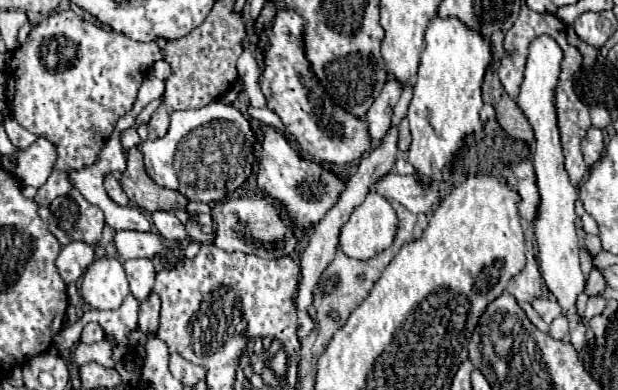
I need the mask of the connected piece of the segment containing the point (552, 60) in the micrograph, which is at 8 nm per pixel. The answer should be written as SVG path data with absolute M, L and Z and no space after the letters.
M537 37L529 47L529 59L525 67L525 81L521 85L521 93L517 97L517 105L523 109L525 117L529 119L537 149L533 155L533 165L537 173L537 185L539 185L539 213L535 219L535 237L539 245L539 267L541 275L549 287L549 291L555 295L563 309L563 317L569 321L569 337L577 351L585 345L585 333L587 325L577 315L577 297L583 291L583 271L579 267L579 237L575 231L575 201L577 201L577 187L569 181L569 175L565 171L563 163L563 151L559 143L559 129L557 129L557 115L555 115L555 87L557 77L561 71L561 47L551 37Z

